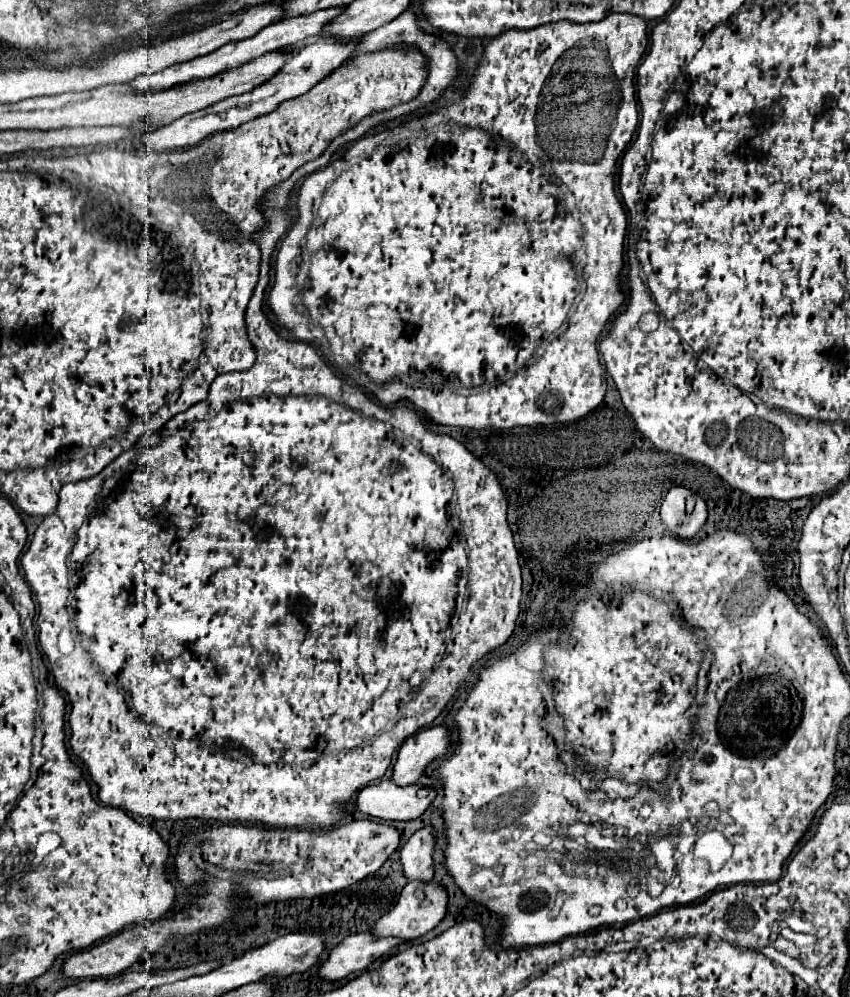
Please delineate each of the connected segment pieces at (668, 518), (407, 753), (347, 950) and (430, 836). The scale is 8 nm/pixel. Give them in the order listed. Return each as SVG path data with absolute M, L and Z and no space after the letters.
M673 487L661 505L661 521L663 525L677 537L681 539L691 539L697 535L697 531L705 525L707 521L707 505L705 501L697 501L695 511L687 515L685 511L685 501L691 495L689 489L685 487Z
M435 725L411 735L397 755L397 763L393 767L395 783L415 783L425 773L429 763L449 751L449 745L451 731L445 725Z
M373 929L345 937L319 969L319 975L329 981L345 979L355 971L367 969L375 959L389 953L393 947L403 945L405 939L399 937L375 937Z
M425 825L415 831L411 839L401 849L403 873L407 879L431 881L433 879L433 853L435 853L435 829L433 825Z

